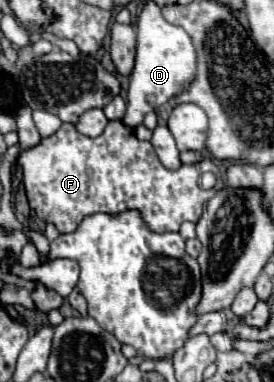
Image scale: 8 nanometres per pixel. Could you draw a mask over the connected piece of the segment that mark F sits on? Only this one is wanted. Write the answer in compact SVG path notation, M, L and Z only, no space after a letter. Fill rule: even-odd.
M110 121L106 125L104 133L98 137L80 135L74 129L74 125L64 123L58 129L58 133L54 133L52 137L42 139L38 145L34 145L30 149L24 149L18 155L18 165L22 167L22 183L24 183L30 207L34 209L38 219L42 219L44 223L54 223L60 233L74 233L86 215L94 215L94 213L118 215L118 213L124 213L130 209L140 211L142 221L154 233L178 231L184 221L196 223L198 217L202 215L204 203L216 193L216 189L224 187L224 183L220 179L220 171L210 159L202 159L192 165L180 165L178 169L166 169L158 161L150 141L140 141L134 135L134 131L130 127L126 127L122 121ZM206 171L216 175L216 189L200 187L200 177Z

